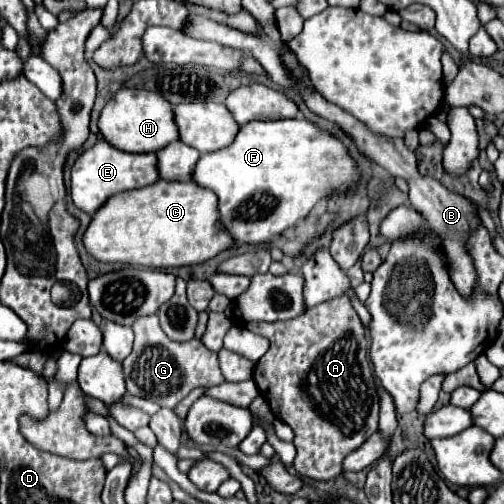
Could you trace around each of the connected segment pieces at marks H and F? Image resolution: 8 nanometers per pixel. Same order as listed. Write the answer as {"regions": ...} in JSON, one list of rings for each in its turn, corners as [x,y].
{"regions":[[[[121,89],[107,101],[107,105],[101,111],[99,117],[99,129],[113,147],[129,153],[147,153],[147,151],[159,151],[165,145],[179,139],[179,131],[175,125],[175,113],[171,103],[155,93],[145,89]]],[[[279,119],[279,121],[249,121],[241,127],[235,141],[215,153],[201,155],[197,163],[195,181],[211,189],[219,199],[221,223],[229,233],[241,243],[269,243],[279,237],[285,229],[295,227],[295,223],[311,213],[311,209],[325,197],[347,195],[355,191],[361,181],[361,171],[357,161],[349,155],[341,139],[307,119]]]]}

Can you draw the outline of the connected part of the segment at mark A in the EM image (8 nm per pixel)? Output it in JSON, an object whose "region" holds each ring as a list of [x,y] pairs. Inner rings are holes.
{"region":[[[339,297],[333,301],[325,301],[321,305],[309,307],[303,317],[295,317],[289,321],[275,323],[259,323],[249,321],[247,329],[263,335],[271,341],[269,351],[257,361],[253,381],[261,397],[269,403],[273,415],[285,421],[295,431],[295,469],[315,481],[327,481],[343,473],[343,459],[359,449],[369,435],[377,431],[379,423],[379,393],[373,377],[373,369],[367,359],[369,339],[367,331],[353,309],[349,297]]]}

